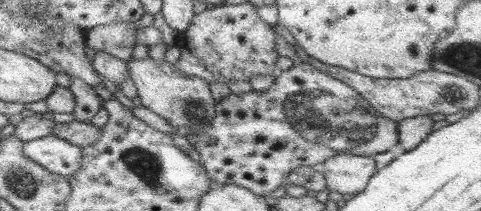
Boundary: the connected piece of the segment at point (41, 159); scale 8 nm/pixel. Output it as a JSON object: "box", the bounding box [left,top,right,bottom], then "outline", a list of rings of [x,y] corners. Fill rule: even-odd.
{"box":[22,135,83,178],"outline":[[[50,135],[23,142],[22,154],[49,172],[68,178],[80,171],[82,151],[83,147]]]}

